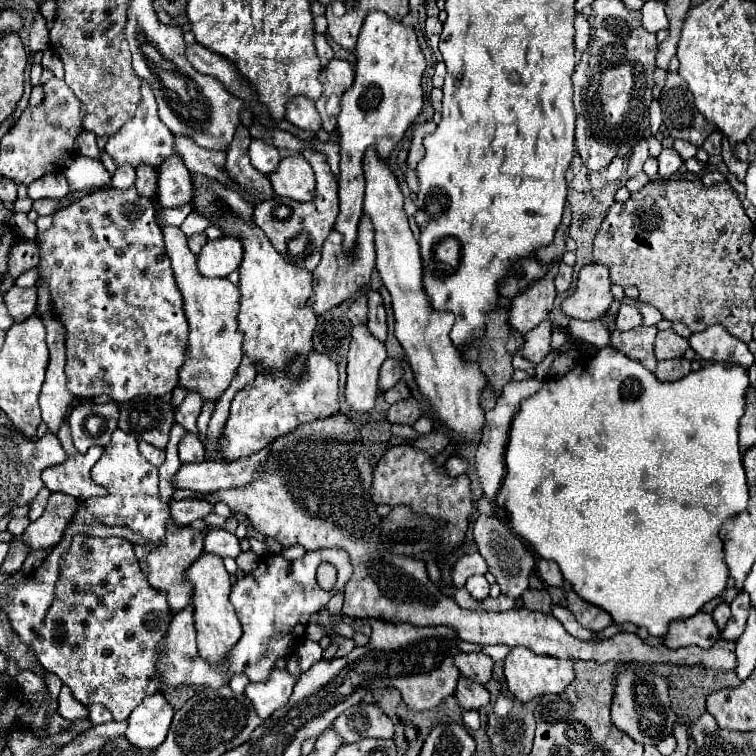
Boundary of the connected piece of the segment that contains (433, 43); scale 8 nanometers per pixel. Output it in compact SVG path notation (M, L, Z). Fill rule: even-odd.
M426 18L426 36L428 36L428 40L430 40L430 48L434 50L434 56L436 56L438 62L442 60L440 50L438 50L438 38L440 38L440 32L442 32L442 24L438 22L438 18Z

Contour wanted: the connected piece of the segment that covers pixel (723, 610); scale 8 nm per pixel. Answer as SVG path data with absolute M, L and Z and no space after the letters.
M722 602L722 604L718 604L716 608L714 608L714 612L712 612L712 618L714 618L714 622L716 622L716 626L722 630L724 626L726 626L726 622L728 622L728 618L730 618L730 606L726 604L726 602Z

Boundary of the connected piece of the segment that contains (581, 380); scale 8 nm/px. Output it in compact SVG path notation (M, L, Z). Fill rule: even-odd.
M602 348L594 358L578 362L566 376L544 378L542 388L520 404L510 426L510 438L506 444L506 478L498 490L496 508L538 558L558 564L562 576L572 584L582 600L610 612L616 624L630 622L638 628L646 628L650 636L662 636L670 622L694 616L706 602L722 594L726 588L728 568L724 564L720 530L726 522L732 522L742 514L748 504L748 486L738 450L738 420L744 414L744 392L748 386L748 370L744 366L726 366L722 362L690 372L686 378L676 382L658 382L654 374L620 350Z

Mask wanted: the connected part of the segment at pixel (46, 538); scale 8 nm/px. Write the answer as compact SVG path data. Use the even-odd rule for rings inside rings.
M61 492L51 493L44 514L36 522L30 522L26 532L18 538L26 538L26 544L30 546L30 550L48 548L48 546L58 544L66 526L72 522L74 512L80 506L84 506L84 504L74 497Z

